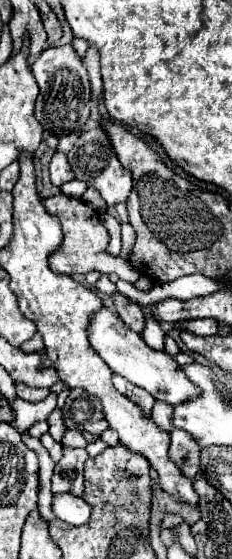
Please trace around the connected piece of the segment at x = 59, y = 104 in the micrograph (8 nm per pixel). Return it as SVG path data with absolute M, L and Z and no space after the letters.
M72 44L46 48L32 64L32 70L34 70L34 76L40 86L40 96L36 100L34 116L38 118L42 128L58 138L62 138L64 134L82 132L82 128L90 116L92 92L90 92L88 72L86 72L80 56L74 52Z

